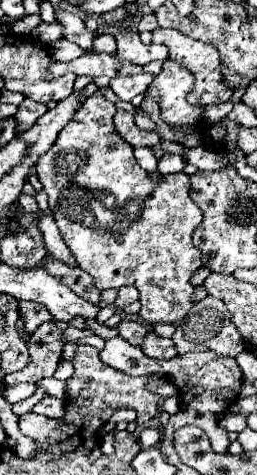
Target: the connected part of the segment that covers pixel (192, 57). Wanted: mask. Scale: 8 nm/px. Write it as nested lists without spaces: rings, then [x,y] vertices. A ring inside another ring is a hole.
[[[173,28],[153,30],[153,42],[165,44],[169,48],[169,58],[175,62],[181,62],[183,66],[189,66],[189,70],[193,72],[195,86],[193,86],[193,92],[189,94],[189,102],[193,102],[197,106],[209,106],[209,104],[227,102],[231,98],[233,90],[229,88],[229,84],[221,76],[221,58],[219,58],[219,52],[215,46],[201,42],[201,40],[193,40],[185,34],[179,34],[179,30],[173,30]]]

